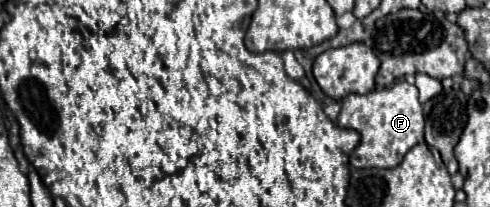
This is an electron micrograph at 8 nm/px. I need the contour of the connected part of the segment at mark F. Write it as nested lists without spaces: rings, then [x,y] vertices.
[[[400,80],[390,88],[372,90],[368,94],[348,94],[342,100],[338,126],[360,134],[360,142],[350,154],[350,166],[394,168],[412,146],[424,142],[424,114],[422,104],[418,102],[418,88],[406,80]]]

